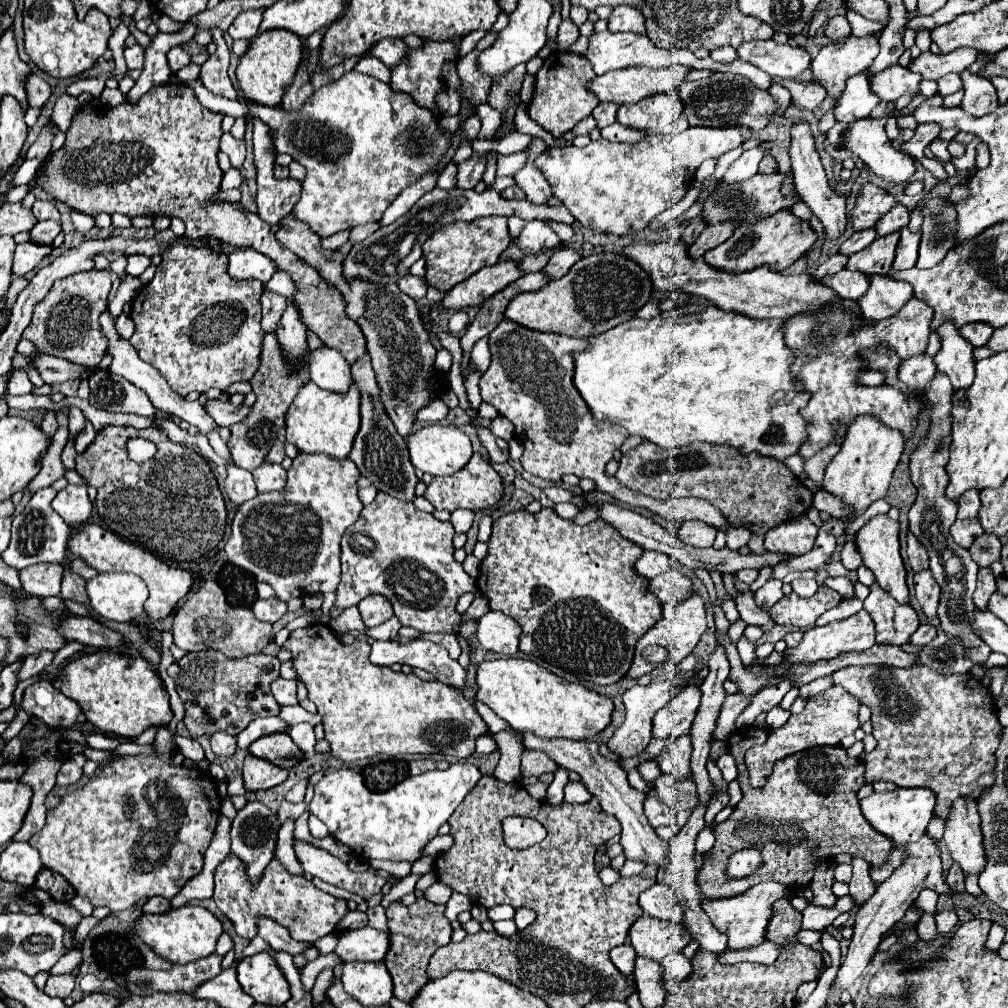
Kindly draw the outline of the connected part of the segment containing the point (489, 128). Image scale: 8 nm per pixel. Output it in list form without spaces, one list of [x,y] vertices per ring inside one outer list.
[[[488,103],[478,104],[476,115],[482,122],[479,139],[492,139],[501,124],[501,114]]]

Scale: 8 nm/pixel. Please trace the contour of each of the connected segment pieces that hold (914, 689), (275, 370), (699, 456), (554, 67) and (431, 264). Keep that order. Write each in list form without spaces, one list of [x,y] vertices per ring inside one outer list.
[[[884,664],[868,666],[846,666],[830,674],[836,686],[842,686],[848,694],[858,698],[872,710],[872,736],[878,746],[864,756],[866,784],[886,780],[902,788],[928,786],[936,794],[934,814],[946,818],[952,800],[958,796],[972,796],[974,800],[980,792],[994,782],[994,750],[1000,738],[1000,724],[996,716],[994,696],[980,686],[970,674],[966,676],[942,676],[930,668],[894,668]]]
[[[268,332],[264,336],[264,348],[262,348],[262,368],[258,368],[258,372],[254,374],[254,378],[250,380],[252,390],[256,394],[256,404],[250,408],[250,414],[232,424],[230,426],[230,454],[234,458],[234,462],[244,468],[244,470],[254,470],[264,462],[266,452],[270,450],[270,444],[274,444],[278,430],[286,428],[286,412],[292,406],[296,394],[302,390],[302,386],[306,386],[310,382],[310,372],[308,372],[308,354],[304,358],[302,364],[298,364],[298,368],[290,368],[290,362],[286,360],[286,354],[278,342],[276,332]]]
[[[644,442],[622,456],[616,478],[620,484],[628,486],[630,490],[642,492],[656,500],[668,500],[672,496],[702,498],[702,500],[710,502],[712,506],[716,506],[726,516],[726,520],[730,524],[742,526],[754,534],[766,534],[770,528],[778,526],[780,522],[786,522],[800,514],[806,514],[806,510],[812,506],[812,492],[806,490],[802,486],[802,482],[782,462],[778,462],[774,458],[766,458],[758,452],[742,454],[740,448],[730,448],[730,446],[694,442],[694,444],[682,446],[682,448],[668,450],[668,448],[660,448],[652,442]]]
[[[564,50],[552,52],[536,74],[536,90],[528,106],[528,114],[532,116],[532,120],[536,120],[540,126],[552,132],[556,138],[560,138],[564,132],[572,130],[576,122],[590,116],[592,110],[598,106],[600,102],[598,96],[586,90],[594,76],[596,74],[592,70],[592,64],[586,60],[586,56],[564,52]]]
[[[482,218],[472,222],[458,222],[434,232],[434,238],[428,240],[424,248],[426,258],[426,282],[432,288],[448,292],[458,282],[470,278],[470,274],[478,272],[482,266],[492,266],[498,262],[500,254],[510,244],[508,220],[506,218]]]

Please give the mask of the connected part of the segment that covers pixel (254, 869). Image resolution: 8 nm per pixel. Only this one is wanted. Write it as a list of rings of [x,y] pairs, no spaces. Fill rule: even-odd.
[[[248,802],[234,818],[232,822],[232,830],[230,830],[230,840],[232,840],[232,854],[238,856],[244,866],[246,866],[246,874],[250,878],[250,882],[254,886],[258,886],[258,882],[262,880],[262,872],[264,868],[260,864],[268,864],[274,858],[274,842],[276,842],[276,834],[278,834],[280,822],[278,816],[268,810],[264,804],[260,802]]]

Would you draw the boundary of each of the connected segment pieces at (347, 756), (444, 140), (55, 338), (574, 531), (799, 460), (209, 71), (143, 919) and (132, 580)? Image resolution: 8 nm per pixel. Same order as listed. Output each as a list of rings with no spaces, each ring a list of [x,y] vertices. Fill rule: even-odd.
[[[314,622],[306,628],[290,632],[290,638],[282,644],[284,650],[292,652],[292,666],[298,680],[306,686],[308,698],[318,706],[318,714],[324,724],[324,738],[330,742],[330,754],[344,762],[370,758],[377,754],[403,756],[414,754],[446,754],[456,758],[468,758],[474,752],[474,740],[486,734],[488,726],[472,708],[460,690],[446,684],[424,682],[414,674],[394,672],[388,666],[376,666],[368,660],[370,644],[366,640],[354,640],[350,646],[336,638],[336,632],[328,624]]]
[[[354,70],[346,72],[340,80],[332,82],[332,84],[326,84],[326,86],[322,86],[320,90],[316,90],[316,92],[310,96],[310,100],[306,100],[306,104],[302,106],[302,110],[298,110],[298,112],[286,114],[286,112],[280,110],[280,112],[278,112],[280,116],[274,118],[274,108],[272,108],[272,106],[256,106],[256,108],[254,108],[254,106],[250,104],[250,114],[262,118],[264,124],[268,124],[268,128],[272,128],[272,130],[276,128],[276,150],[290,154],[296,162],[300,162],[300,164],[306,168],[306,178],[304,178],[304,182],[302,182],[302,194],[300,194],[300,200],[296,202],[296,206],[294,206],[292,212],[294,212],[296,218],[306,222],[310,226],[310,229],[319,237],[328,237],[343,230],[350,230],[350,228],[360,226],[360,224],[366,224],[366,222],[378,222],[378,220],[382,218],[384,210],[396,200],[396,196],[398,196],[404,188],[408,188],[410,184],[418,182],[424,174],[428,174],[428,172],[432,172],[432,170],[436,170],[436,168],[440,166],[442,156],[446,154],[446,150],[448,150],[448,146],[450,146],[450,138],[452,138],[452,134],[446,132],[446,130],[440,126],[440,120],[442,120],[440,114],[434,114],[434,110],[430,110],[430,108],[418,106],[410,94],[406,94],[406,92],[396,92],[396,90],[390,88],[390,84],[380,82],[380,80],[374,80],[372,76],[366,76],[366,74],[360,74],[360,72],[354,72]]]
[[[90,270],[62,278],[50,288],[44,300],[34,306],[32,322],[22,336],[30,340],[42,354],[52,354],[86,366],[98,366],[106,354],[106,338],[100,332],[98,316],[106,308],[108,292],[110,276],[106,270]]]
[[[542,508],[538,514],[516,510],[494,522],[488,554],[480,562],[476,584],[488,598],[490,610],[510,616],[522,628],[522,652],[544,660],[564,680],[608,686],[624,678],[632,664],[636,642],[662,618],[662,604],[648,590],[648,580],[634,572],[634,562],[642,552],[640,544],[626,540],[604,520],[602,528],[600,522],[578,526],[572,520],[560,518],[554,508]]]
[[[792,454],[784,460],[784,464],[798,476],[798,478],[804,478],[804,458],[798,456],[798,454]]]
[[[212,30],[212,40],[218,44],[218,50],[214,54],[210,54],[210,58],[202,64],[202,72],[200,72],[200,80],[204,82],[204,86],[218,96],[230,98],[234,100],[238,96],[236,88],[232,86],[230,78],[228,78],[228,60],[230,60],[230,52],[226,48],[226,42],[222,38],[220,30]]]
[[[188,904],[182,908],[172,908],[166,914],[144,914],[126,932],[128,936],[142,938],[142,942],[160,958],[166,958],[174,964],[188,964],[206,958],[216,950],[216,940],[222,934],[222,922],[206,908]]]
[[[126,572],[96,574],[86,582],[86,590],[92,608],[100,616],[116,622],[132,622],[142,616],[144,602],[148,600],[146,584]]]

